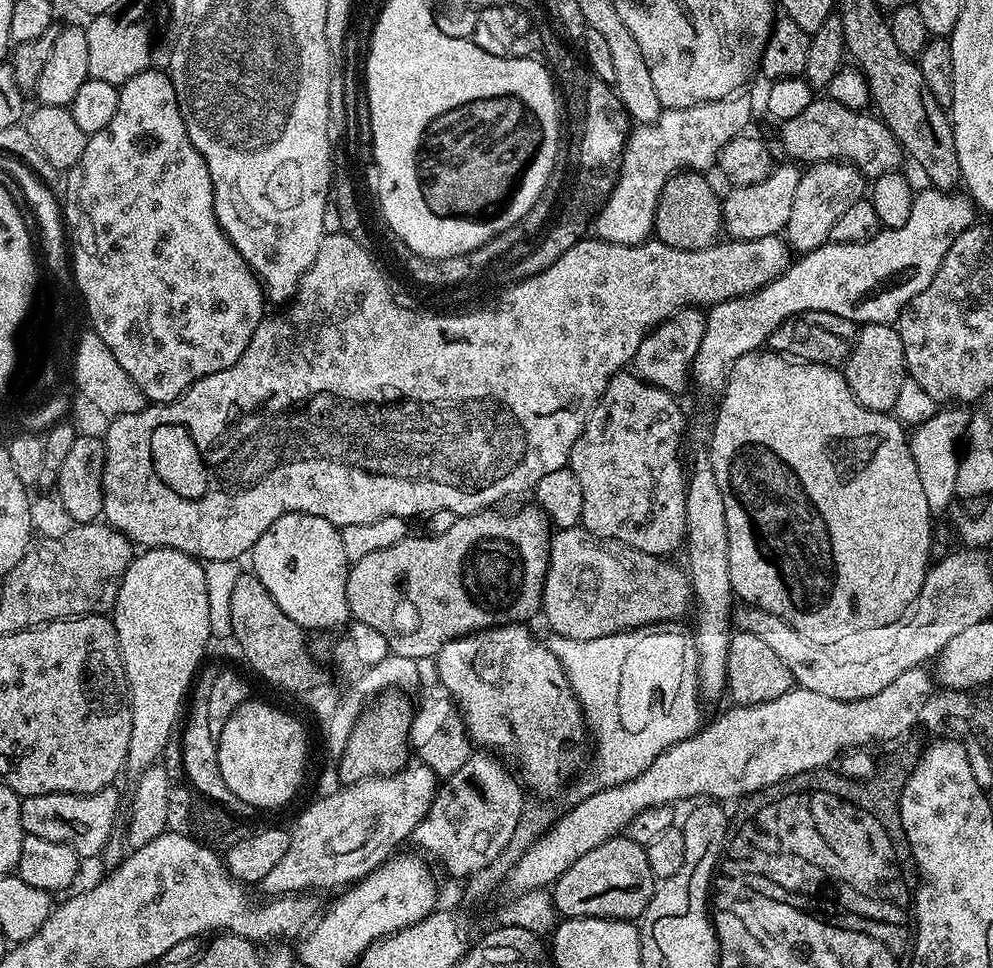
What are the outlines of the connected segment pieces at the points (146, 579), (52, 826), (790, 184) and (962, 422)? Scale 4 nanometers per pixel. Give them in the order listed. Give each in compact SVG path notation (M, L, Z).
M149 548L141 553L141 556L140 553L133 555L126 574L121 578L116 604L110 613L128 683L128 701L132 707L132 729L126 761L126 772L132 778L139 778L150 765L157 763L161 759L160 755L167 750L168 743L171 740L173 743L186 697L205 663L204 651L208 648L208 640L213 639L204 564L197 557L173 548Z
M109 786L85 796L69 792L25 796L20 802L24 831L34 838L69 844L82 858L99 857L117 827L116 811L120 808L120 796L116 790Z
M777 163L769 176L756 185L733 187L729 196L723 197L723 231L733 240L753 240L754 238L766 238L783 233L790 218L790 206L794 206L794 190L798 190L801 169L795 163Z
M941 407L930 418L926 418L926 422L915 425L910 432L910 447L914 458L914 466L918 466L918 479L922 482L922 490L926 493L928 508L933 514L947 513L948 505L952 502L954 482L958 478L958 466L960 465L960 452L958 449L961 447L968 431L969 413L967 411L963 412L960 408L963 407Z

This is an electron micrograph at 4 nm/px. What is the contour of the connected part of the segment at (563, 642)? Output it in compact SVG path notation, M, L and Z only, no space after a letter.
M668 630L615 632L589 640L551 637L552 652L560 659L580 709L586 714L591 735L596 735L592 777L577 786L577 797L638 778L658 754L701 727L702 697L695 663L690 662L683 638L664 631Z

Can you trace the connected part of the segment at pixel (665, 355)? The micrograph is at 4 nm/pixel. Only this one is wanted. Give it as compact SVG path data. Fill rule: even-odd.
M699 307L679 308L672 316L657 324L642 338L634 354L630 365L634 375L647 384L653 384L673 394L680 394L680 391L690 384L694 354L698 354L698 345L701 344L702 334L706 330L704 317L705 313Z

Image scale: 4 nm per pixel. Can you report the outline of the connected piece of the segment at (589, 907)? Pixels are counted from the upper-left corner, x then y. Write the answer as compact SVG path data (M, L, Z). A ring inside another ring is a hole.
M621 834L608 839L574 862L551 885L552 904L563 919L602 917L608 920L636 920L643 915L658 881L650 870L647 849Z

